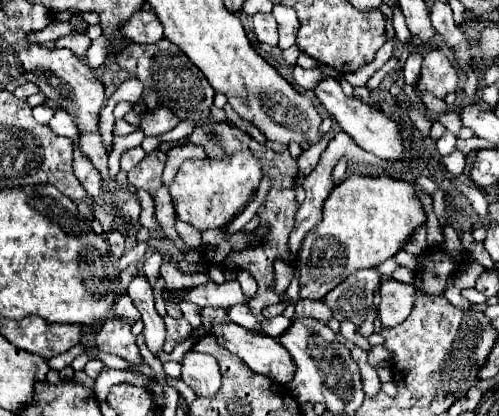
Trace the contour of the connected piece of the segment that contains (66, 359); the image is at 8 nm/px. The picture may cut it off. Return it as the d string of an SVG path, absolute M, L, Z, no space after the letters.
M73 346L73 348L69 348L65 354L59 354L59 356L55 356L55 358L51 358L49 360L49 366L53 368L53 370L61 370L61 368L65 368L65 366L69 366L71 362L73 362L73 358L75 356L79 356L79 354L83 354L83 352L87 352L87 348L85 346Z

